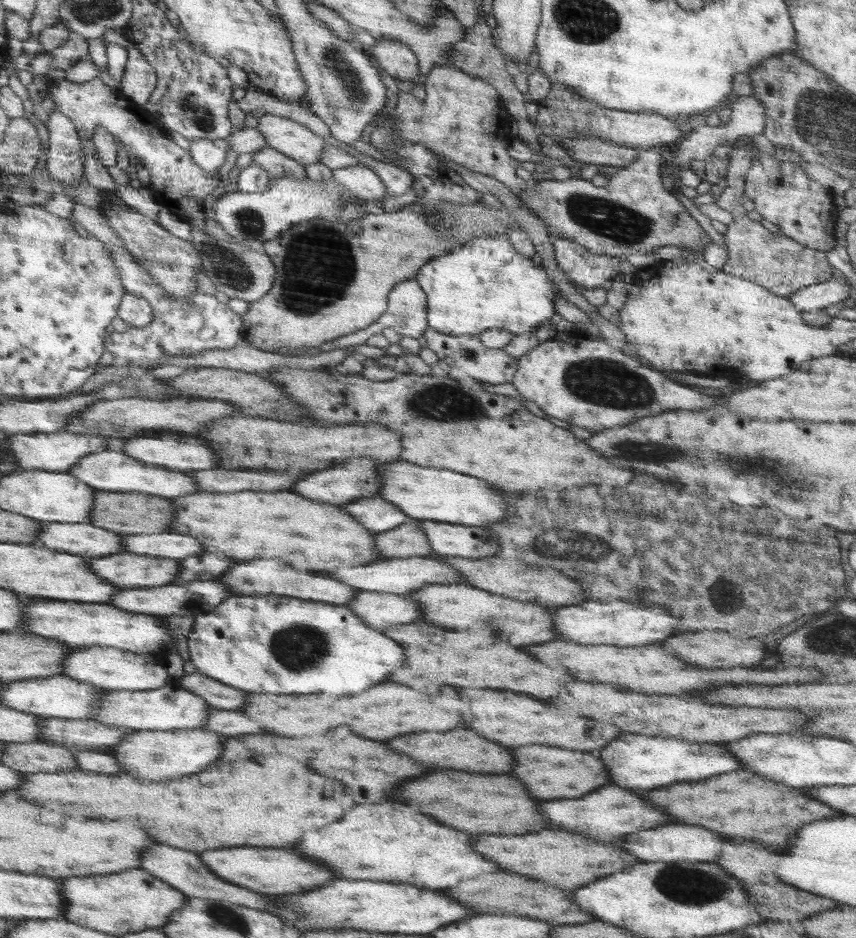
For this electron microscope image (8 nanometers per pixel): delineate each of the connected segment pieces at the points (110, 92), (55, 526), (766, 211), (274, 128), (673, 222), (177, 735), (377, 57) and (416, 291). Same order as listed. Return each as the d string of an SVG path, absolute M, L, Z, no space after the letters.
M101 77L90 82L84 82L84 84L78 84L78 82L66 79L62 83L58 83L54 89L51 89L51 94L54 94L54 98L56 98L55 111L68 116L76 124L83 141L93 140L98 128L110 130L115 134L118 142L122 142L126 150L129 151L130 166L136 167L136 164L142 164L146 170L149 170L155 198L163 206L170 206L174 212L178 212L192 226L199 227L203 233L208 232L208 218L214 218L214 215L206 209L205 202L206 198L210 198L222 186L222 172L218 169L216 173L210 173L202 165L199 165L192 151L184 150L170 137L169 130L164 123L155 117L151 108L137 105L134 100L126 98L115 87L108 86Z
M47 523L36 542L44 542L41 546L54 551L66 551L88 558L104 558L127 552L125 533L104 530L92 523Z
M765 154L756 157L746 174L744 194L754 202L760 216L778 226L792 240L824 254L834 248L840 210L830 202L828 190L824 200L824 186L817 181L812 182L796 163L779 161Z
M265 114L259 119L258 131L266 137L268 147L282 152L306 166L318 162L326 141L303 124L285 117Z
M662 145L641 150L638 159L608 178L606 186L595 186L580 176L567 180L543 180L536 190L520 191L518 202L528 206L548 228L549 238L564 238L588 248L593 254L620 257L643 255L660 246L710 246L711 239L686 208L666 192L660 182Z
M210 729L142 730L135 731L124 742L110 746L106 750L120 759L124 768L128 768L124 772L130 775L142 776L150 780L170 780L170 778L180 778L184 774L188 776L194 772L208 770L212 762L222 758L228 740L230 736Z
M380 38L373 47L371 57L386 74L400 80L414 80L419 66L414 52L402 42Z
M408 279L401 284L398 284L396 288L389 293L389 306L384 316L378 321L374 321L368 328L362 330L356 330L356 332L346 334L345 337L336 338L336 340L325 342L318 346L322 352L328 352L334 349L343 349L350 346L358 346L363 344L368 337L374 336L375 334L382 333L383 328L392 328L399 335L411 336L418 338L424 334L424 331L428 328L428 322L426 318L426 306L427 296L425 292L420 288L416 279Z

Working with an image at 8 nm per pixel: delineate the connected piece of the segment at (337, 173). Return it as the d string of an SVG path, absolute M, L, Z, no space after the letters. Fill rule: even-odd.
M348 166L333 170L332 178L368 203L386 198L386 186L376 172L367 166Z

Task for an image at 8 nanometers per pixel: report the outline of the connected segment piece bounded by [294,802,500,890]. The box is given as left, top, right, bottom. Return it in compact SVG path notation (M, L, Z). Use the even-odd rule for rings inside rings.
M388 802L388 804L370 804L368 808L356 806L354 810L350 810L350 814L346 814L346 818L342 818L322 830L306 834L306 838L302 838L302 842L298 842L294 846L294 850L304 852L308 856L316 856L320 862L334 866L334 870L340 874L340 878L346 878L346 880L410 882L414 886L422 886L422 888L446 890L450 886L456 886L462 878L470 880L470 878L481 877L484 874L500 872L498 864L486 860L485 856L470 848L472 840L474 838L470 834L460 832L452 826L446 826L438 820L432 820L420 808L402 806L402 804L398 804L394 808L394 804Z

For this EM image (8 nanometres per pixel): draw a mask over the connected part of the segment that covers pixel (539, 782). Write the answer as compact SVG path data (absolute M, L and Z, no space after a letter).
M524 746L514 748L518 766L512 770L514 776L522 778L530 786L530 794L542 801L584 797L610 783L609 767L596 754L589 751L564 750L554 746Z

